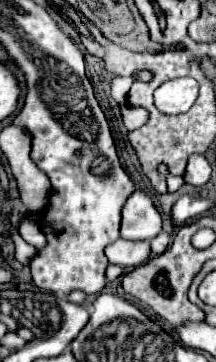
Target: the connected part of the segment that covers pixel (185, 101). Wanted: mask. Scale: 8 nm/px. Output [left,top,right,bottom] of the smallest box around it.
[156,77,198,115]

